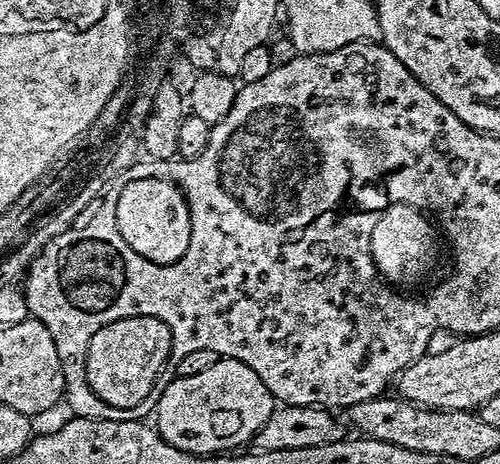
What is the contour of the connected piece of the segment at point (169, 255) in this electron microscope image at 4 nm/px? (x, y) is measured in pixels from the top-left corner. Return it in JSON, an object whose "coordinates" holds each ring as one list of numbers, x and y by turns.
{"coordinates":[[141,178,139,181,126,180,116,202,116,228,122,234,124,243,145,260,155,264,174,263,187,251,191,241,191,219,189,203,180,188,170,180]]}

